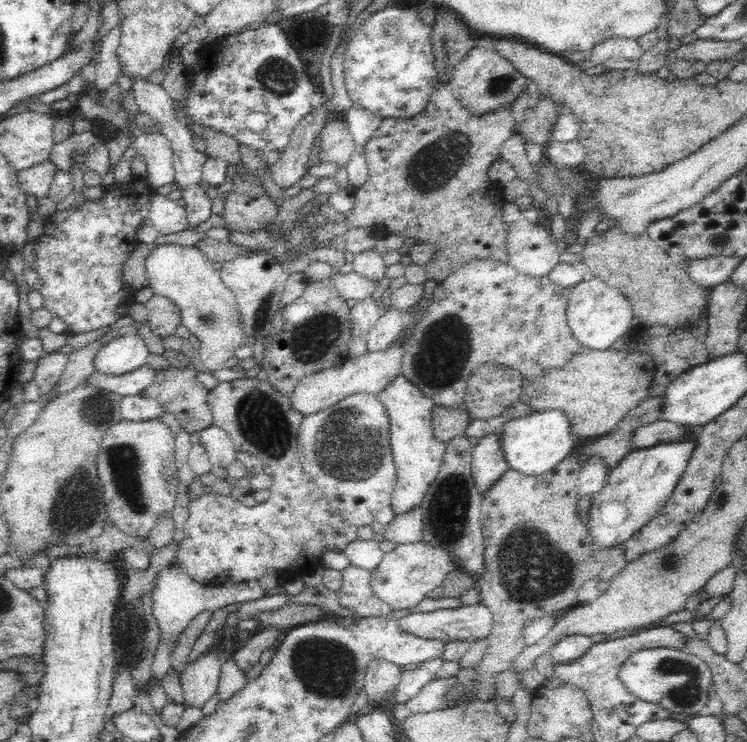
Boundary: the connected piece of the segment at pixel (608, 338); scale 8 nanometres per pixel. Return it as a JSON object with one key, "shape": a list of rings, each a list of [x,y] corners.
{"shape":[[[593,275],[570,287],[567,323],[574,337],[590,350],[608,350],[620,336],[632,332],[635,329],[632,324],[633,317],[632,303],[628,297],[598,276]]]}

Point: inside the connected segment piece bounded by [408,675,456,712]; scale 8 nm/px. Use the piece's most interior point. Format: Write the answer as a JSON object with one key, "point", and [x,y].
{"point":[431,697]}

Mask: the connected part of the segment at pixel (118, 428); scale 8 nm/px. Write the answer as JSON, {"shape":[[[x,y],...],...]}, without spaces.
{"shape":[[[140,419],[112,424],[102,437],[97,456],[97,475],[102,483],[104,503],[108,520],[124,534],[140,540],[148,540],[159,519],[166,514],[172,516],[177,494],[177,469],[174,440],[177,436],[160,419]]]}

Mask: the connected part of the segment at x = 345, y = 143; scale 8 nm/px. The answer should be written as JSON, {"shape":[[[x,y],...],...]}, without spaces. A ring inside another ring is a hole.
{"shape":[[[329,121],[325,124],[320,137],[320,163],[332,163],[338,167],[347,167],[354,152],[352,140],[346,121]]]}

